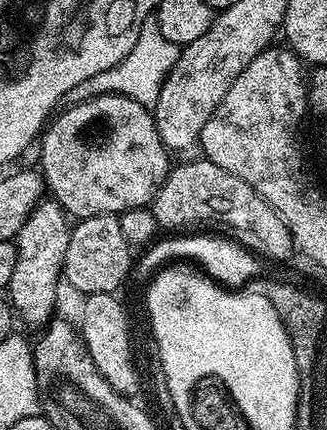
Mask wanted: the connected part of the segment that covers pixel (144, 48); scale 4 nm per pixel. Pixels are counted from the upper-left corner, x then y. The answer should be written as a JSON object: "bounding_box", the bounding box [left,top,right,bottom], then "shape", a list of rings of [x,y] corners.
{"bounding_box":[72,20,179,108],"shape":[[[147,20],[138,30],[138,39],[132,52],[128,56],[124,56],[124,60],[120,60],[120,64],[84,80],[84,84],[80,84],[72,91],[73,101],[82,102],[86,98],[94,98],[98,94],[119,94],[136,100],[136,104],[144,104],[153,108],[160,96],[160,88],[164,84],[168,72],[172,72],[172,68],[176,64],[179,49],[179,46],[172,44],[172,40],[167,40],[161,35],[157,22]]]}

